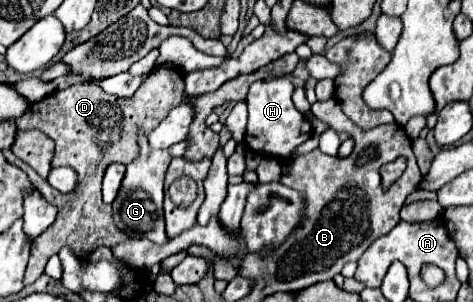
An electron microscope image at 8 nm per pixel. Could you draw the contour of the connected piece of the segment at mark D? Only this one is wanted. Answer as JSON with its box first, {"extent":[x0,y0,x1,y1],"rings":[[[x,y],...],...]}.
{"extent":[17,68,183,286],"rings":[[[157,68],[129,98],[107,94],[97,84],[73,84],[65,90],[53,92],[41,102],[35,102],[29,112],[17,120],[19,130],[41,130],[55,142],[53,166],[69,166],[77,172],[77,186],[73,192],[57,192],[45,198],[47,202],[57,206],[57,220],[33,240],[29,264],[23,278],[25,286],[33,284],[43,274],[49,256],[57,254],[61,246],[71,246],[75,254],[79,254],[95,246],[115,248],[117,244],[127,240],[125,234],[119,236],[119,230],[113,222],[113,206],[103,204],[101,198],[101,180],[105,168],[113,162],[133,162],[139,156],[139,134],[149,136],[149,132],[159,126],[169,110],[179,106],[183,98],[183,72],[179,68]]]}

